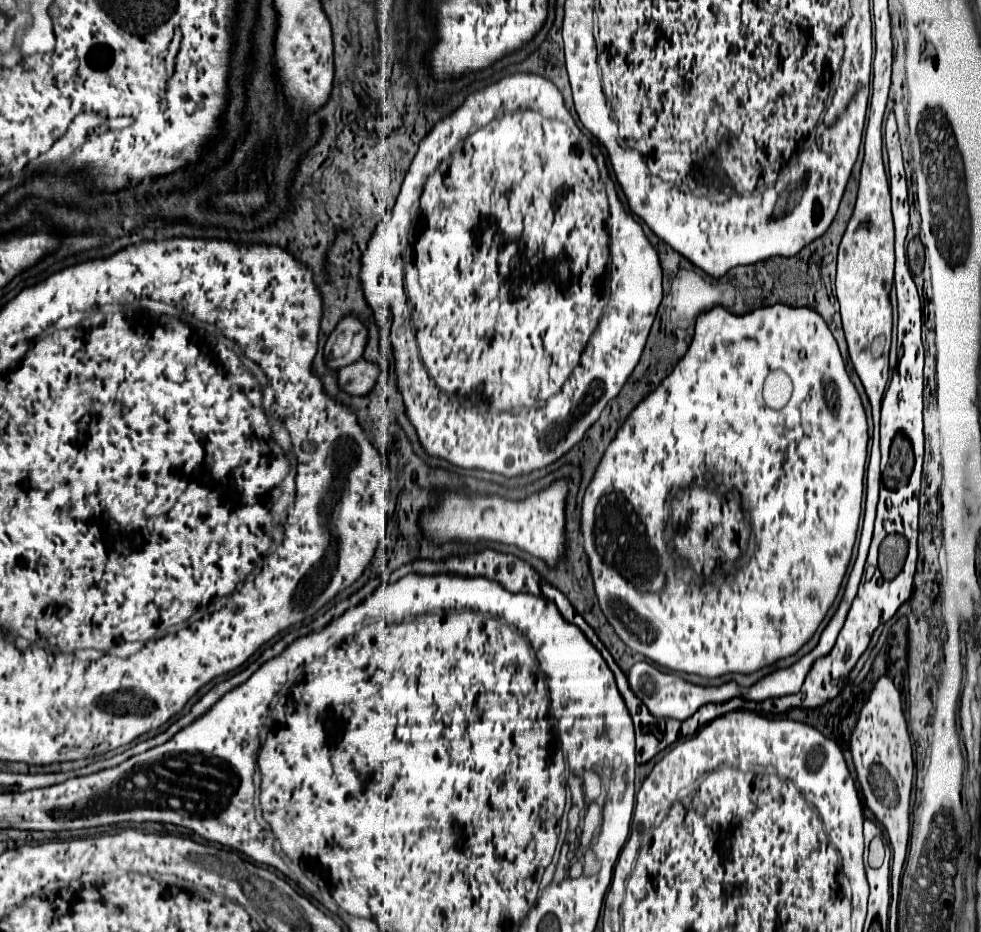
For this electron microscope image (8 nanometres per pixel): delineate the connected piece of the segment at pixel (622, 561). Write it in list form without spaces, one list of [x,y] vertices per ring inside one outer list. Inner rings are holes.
[[[780,304],[778,308],[774,306],[774,310],[768,310],[768,308],[764,308],[762,310],[762,328],[766,328],[766,330],[760,330],[760,334],[750,334],[750,336],[754,336],[754,338],[724,338],[724,334],[714,334],[714,308],[712,310],[708,310],[708,314],[700,314],[700,318],[696,320],[696,328],[694,328],[694,338],[692,338],[692,342],[690,342],[690,348],[688,348],[688,352],[684,354],[684,358],[674,366],[674,370],[658,384],[658,388],[656,390],[652,390],[630,414],[628,414],[628,418],[624,420],[624,424],[618,428],[618,432],[616,432],[616,436],[614,436],[614,440],[608,444],[608,448],[606,448],[606,452],[604,452],[604,456],[602,456],[602,460],[600,460],[600,464],[598,464],[598,468],[596,468],[596,472],[594,472],[594,478],[592,478],[592,482],[590,482],[590,486],[586,488],[586,492],[584,492],[584,498],[582,498],[582,516],[580,516],[580,534],[582,534],[582,546],[584,546],[584,552],[586,552],[586,556],[588,556],[588,566],[590,566],[590,574],[592,574],[592,582],[594,582],[594,592],[596,592],[596,598],[598,598],[598,604],[600,604],[600,610],[604,612],[604,616],[606,616],[606,620],[610,622],[610,626],[614,628],[614,632],[618,634],[618,638],[628,646],[628,648],[632,648],[634,652],[640,652],[640,654],[644,654],[646,658],[650,658],[652,662],[656,662],[658,666],[664,666],[664,668],[668,668],[668,670],[672,670],[672,672],[684,672],[684,674],[698,674],[698,676],[702,676],[702,678],[718,678],[718,676],[724,676],[724,674],[752,674],[752,672],[758,672],[760,668],[764,668],[764,666],[772,666],[774,662],[778,662],[780,658],[786,658],[786,656],[794,656],[812,636],[814,636],[814,632],[818,630],[818,626],[822,624],[822,620],[824,620],[824,616],[826,616],[826,612],[830,610],[830,606],[834,604],[834,600],[836,600],[836,596],[838,596],[838,590],[840,590],[840,584],[842,584],[842,580],[844,580],[844,574],[846,574],[846,568],[848,568],[848,564],[850,564],[850,558],[852,558],[852,548],[854,548],[854,542],[856,542],[856,532],[858,532],[858,520],[860,520],[860,512],[862,512],[862,492],[864,492],[864,470],[866,470],[866,461],[867,461],[867,453],[868,453],[868,422],[866,422],[866,414],[864,414],[864,408],[862,408],[862,402],[860,402],[860,396],[858,396],[858,392],[856,392],[856,388],[854,388],[854,384],[852,384],[852,380],[848,378],[848,374],[846,374],[846,368],[844,368],[844,360],[842,360],[842,356],[840,356],[840,350],[838,350],[838,344],[836,344],[836,340],[834,340],[834,336],[832,336],[832,332],[830,332],[830,328],[828,328],[828,324],[824,322],[824,318],[816,312],[816,310],[812,310],[812,308],[806,308],[806,306],[802,306],[802,308],[792,308],[792,306],[784,306],[784,304]],[[770,368],[780,368],[780,370],[784,370],[784,372],[788,372],[788,376],[792,378],[792,382],[794,382],[794,392],[792,392],[792,398],[790,398],[790,402],[784,406],[784,410],[770,410],[766,404],[764,404],[764,399],[762,396],[764,378],[766,378],[766,374],[770,372]],[[730,490],[734,490],[734,492],[738,492],[740,494],[740,498],[742,498],[742,504],[738,504],[736,502],[736,506],[732,506],[730,504],[730,500],[726,498],[726,492],[730,492]],[[720,498],[726,498],[726,506],[720,506]],[[670,514],[676,514],[676,520],[682,524],[682,528],[684,528],[684,534],[680,535],[678,532],[676,534],[672,534],[672,528],[680,528],[680,526],[676,526],[676,520],[672,518],[672,522],[670,522],[670,526],[668,526],[668,544],[666,544],[666,540],[664,540],[664,526],[666,526],[666,520],[668,520],[668,516]],[[676,562],[682,566],[682,568],[692,568],[692,570],[696,570],[696,582],[698,584],[702,584],[702,586],[688,586],[684,580],[678,580],[676,578]]]

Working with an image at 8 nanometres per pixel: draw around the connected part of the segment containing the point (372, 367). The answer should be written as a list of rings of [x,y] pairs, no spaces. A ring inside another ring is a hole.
[[[358,360],[338,370],[338,386],[350,396],[364,396],[374,388],[380,374],[382,374],[382,368],[378,364]]]

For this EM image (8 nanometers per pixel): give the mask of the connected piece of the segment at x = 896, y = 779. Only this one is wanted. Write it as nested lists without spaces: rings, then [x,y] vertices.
[[[882,676],[876,682],[868,702],[862,706],[858,724],[852,732],[850,752],[854,758],[866,806],[884,826],[892,848],[892,858],[906,858],[906,846],[910,834],[910,790],[912,790],[914,758],[912,758],[912,742],[908,734],[906,716],[902,710],[900,692],[896,690],[896,686],[888,676]]]

